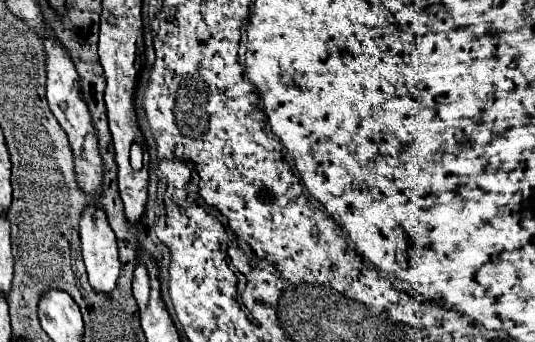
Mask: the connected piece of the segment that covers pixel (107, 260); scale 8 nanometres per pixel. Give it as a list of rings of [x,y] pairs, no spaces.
[[[83,208],[79,220],[79,238],[91,286],[99,292],[111,292],[119,276],[119,256],[115,234],[101,208]]]

